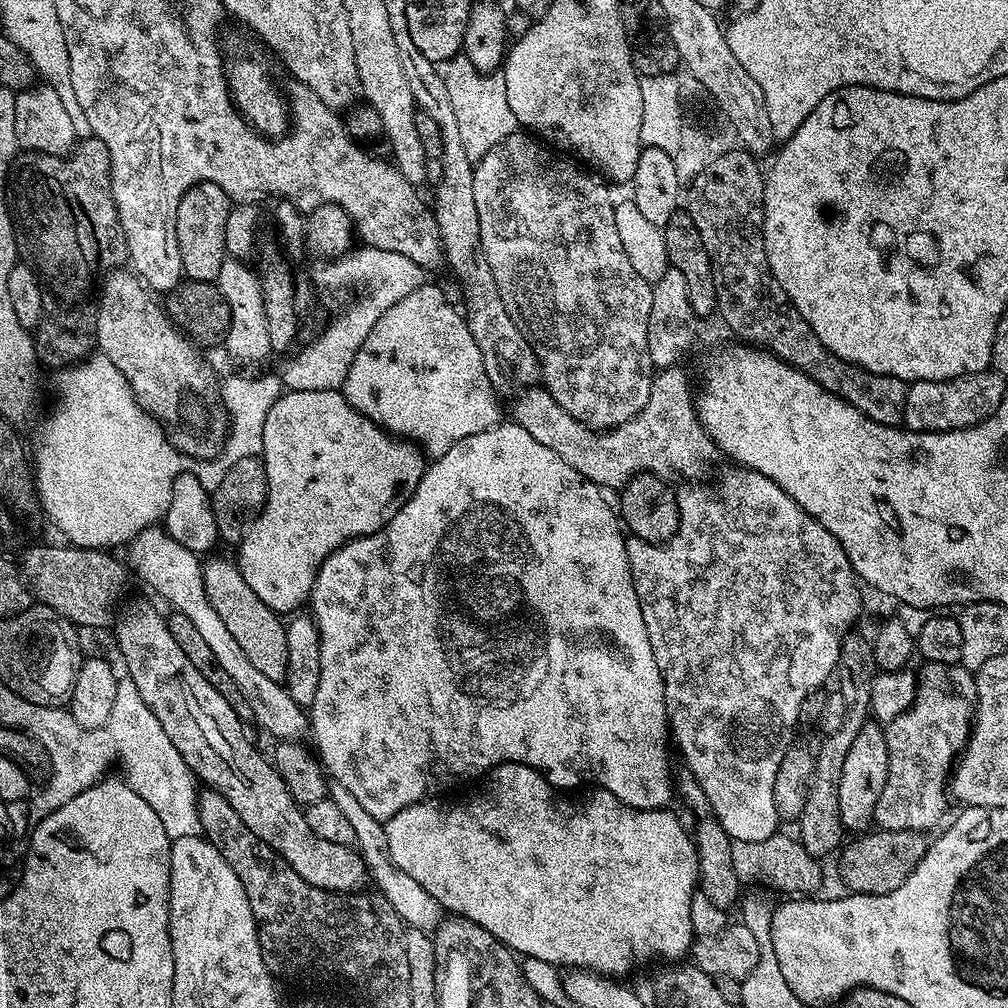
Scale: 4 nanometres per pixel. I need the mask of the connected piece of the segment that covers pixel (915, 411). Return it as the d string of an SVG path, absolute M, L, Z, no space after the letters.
M991 370L971 372L949 380L914 380L908 384L903 427L909 432L949 432L969 428L982 422L1002 402L1006 395L1005 377Z

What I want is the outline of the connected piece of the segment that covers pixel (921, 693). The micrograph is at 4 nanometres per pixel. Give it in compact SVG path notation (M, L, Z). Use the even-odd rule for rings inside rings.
M929 664L923 665L924 669L918 672L918 683L916 685L916 698L914 706L907 712L898 714L893 720L887 721L884 728L884 737L888 747L888 777L886 786L882 790L882 798L878 798L876 807L875 823L883 830L914 830L915 832L924 832L932 828L944 816L944 796L946 800L946 785L950 780L950 773L961 752L964 751L964 745L968 742L968 733L972 730L972 718L976 711L976 677L963 664Z

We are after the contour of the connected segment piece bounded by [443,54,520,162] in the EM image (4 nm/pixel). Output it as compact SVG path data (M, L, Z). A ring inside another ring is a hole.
M457 54L445 63L444 81L449 91L450 104L459 120L459 130L466 142L466 154L473 162L477 162L486 155L492 147L514 133L519 124L504 95L501 81L491 73L477 70L468 56Z

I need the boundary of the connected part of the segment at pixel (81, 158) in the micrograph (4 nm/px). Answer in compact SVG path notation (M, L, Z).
M81 139L77 143L71 155L51 156L45 152L26 152L21 151L19 155L13 159L8 169L8 179L6 181L8 193L6 199L8 202L8 217L12 220L12 233L16 239L16 251L19 259L23 263L29 264L36 275L40 278L40 289L42 290L42 318L35 326L34 343L39 361L44 365L50 364L64 368L78 361L90 348L93 347L94 337L96 335L96 305L98 303L98 285L103 281L109 272L115 272L123 269L129 263L128 247L126 246L126 234L120 225L118 218L118 210L114 202L114 194L112 193L112 167L110 166L110 150L106 150L106 146L101 140Z

